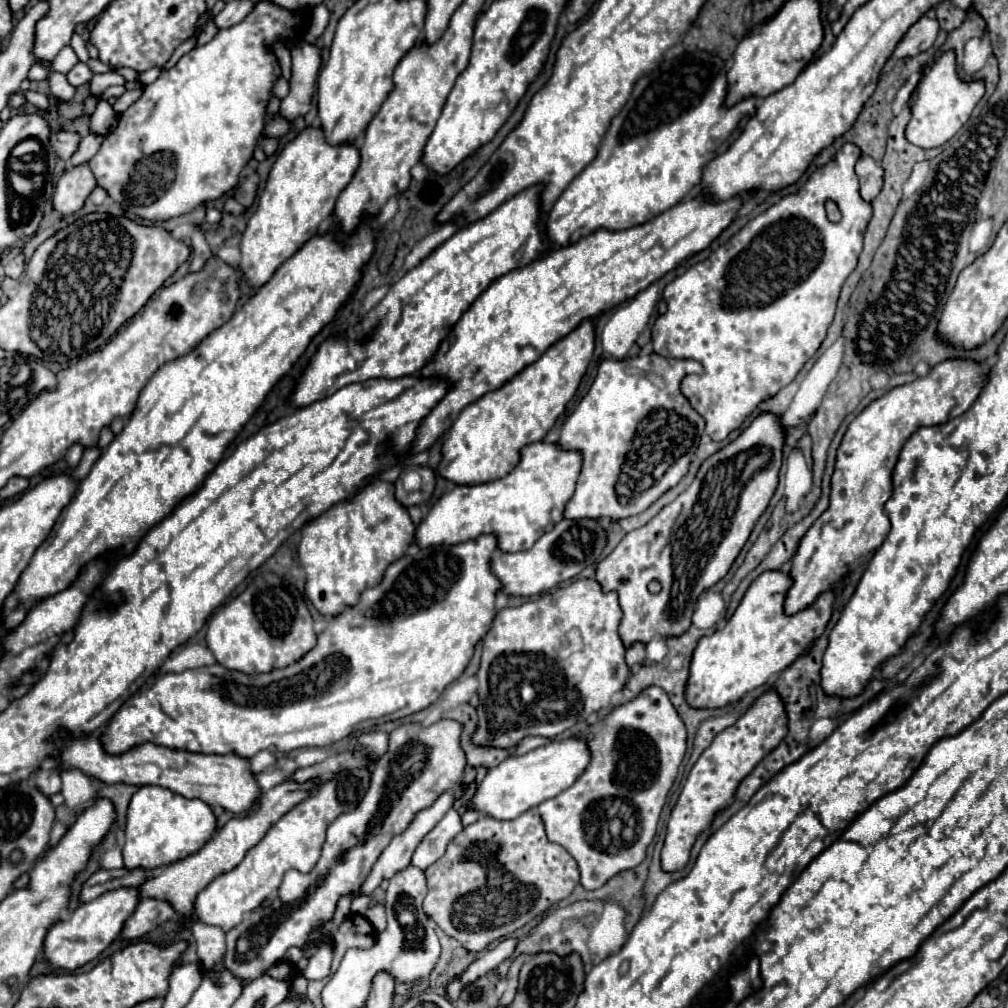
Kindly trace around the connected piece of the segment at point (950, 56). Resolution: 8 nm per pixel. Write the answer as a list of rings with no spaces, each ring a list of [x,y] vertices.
[[[945,52],[921,78],[917,86],[917,102],[913,102],[913,116],[907,124],[907,140],[921,148],[937,148],[951,140],[959,128],[969,120],[973,108],[985,94],[983,82],[963,82],[955,72],[955,52]]]

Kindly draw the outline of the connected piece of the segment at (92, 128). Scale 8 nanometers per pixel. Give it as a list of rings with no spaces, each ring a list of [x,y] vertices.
[[[99,100],[95,112],[89,118],[89,132],[107,138],[117,128],[117,112],[107,100]]]

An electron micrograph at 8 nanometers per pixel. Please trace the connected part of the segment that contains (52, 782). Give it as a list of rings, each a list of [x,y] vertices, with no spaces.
[[[39,770],[37,772],[37,786],[43,794],[53,796],[61,790],[61,776],[57,770]]]

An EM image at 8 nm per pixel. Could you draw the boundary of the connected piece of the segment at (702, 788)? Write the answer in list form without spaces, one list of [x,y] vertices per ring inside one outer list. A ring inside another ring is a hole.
[[[767,690],[731,728],[715,736],[711,746],[699,756],[689,778],[683,786],[683,792],[671,812],[667,824],[667,838],[661,852],[661,866],[667,872],[679,870],[687,864],[691,846],[701,830],[709,828],[713,816],[731,804],[737,784],[761,762],[761,758],[771,752],[787,734],[787,716],[781,704],[781,698]]]

